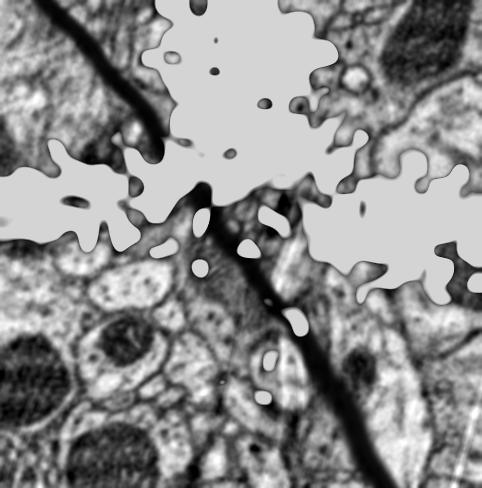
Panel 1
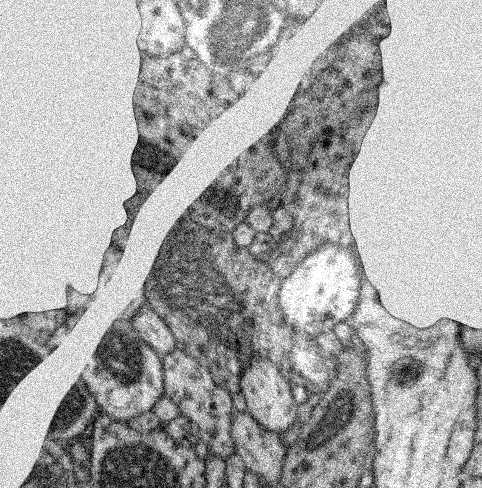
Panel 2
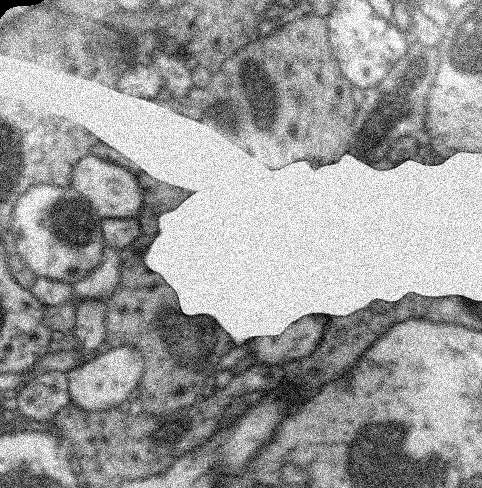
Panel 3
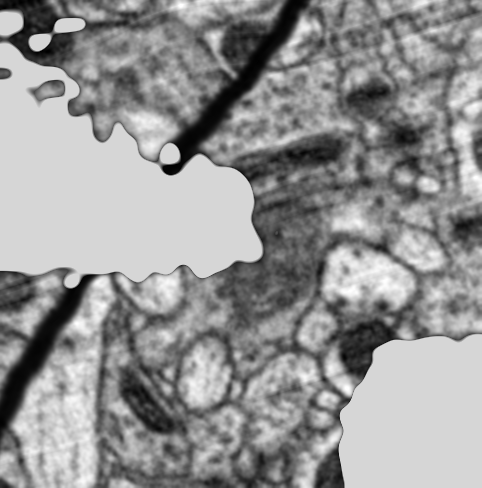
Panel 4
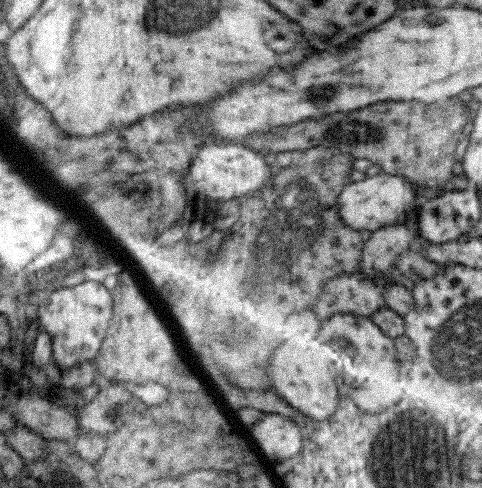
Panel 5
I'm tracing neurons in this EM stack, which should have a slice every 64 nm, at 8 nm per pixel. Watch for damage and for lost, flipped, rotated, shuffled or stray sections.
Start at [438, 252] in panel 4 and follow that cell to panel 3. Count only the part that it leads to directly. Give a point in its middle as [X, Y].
[142, 84]

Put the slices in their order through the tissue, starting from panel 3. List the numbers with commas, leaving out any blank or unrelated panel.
3, 5, 1, 2, 4

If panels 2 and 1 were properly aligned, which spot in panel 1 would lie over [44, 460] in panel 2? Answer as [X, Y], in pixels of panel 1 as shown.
[7, 454]

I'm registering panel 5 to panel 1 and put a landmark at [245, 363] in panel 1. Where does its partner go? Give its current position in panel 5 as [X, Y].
[356, 233]

